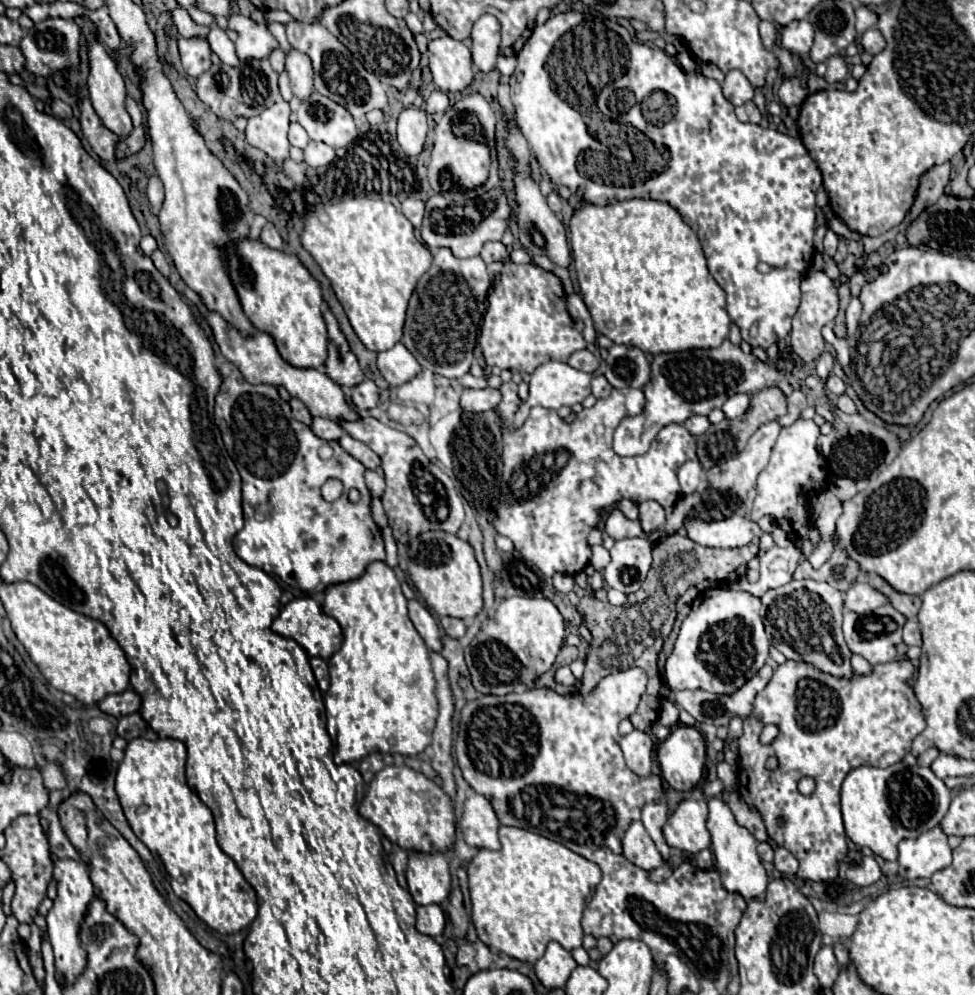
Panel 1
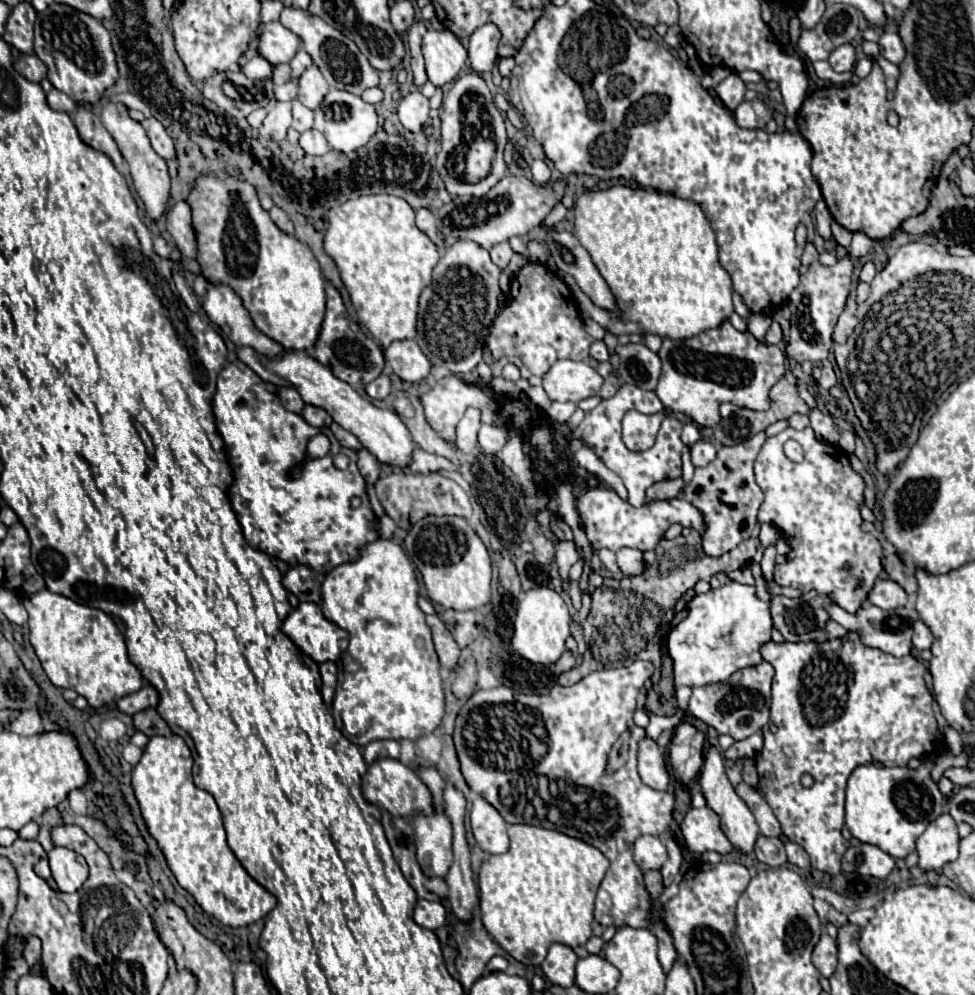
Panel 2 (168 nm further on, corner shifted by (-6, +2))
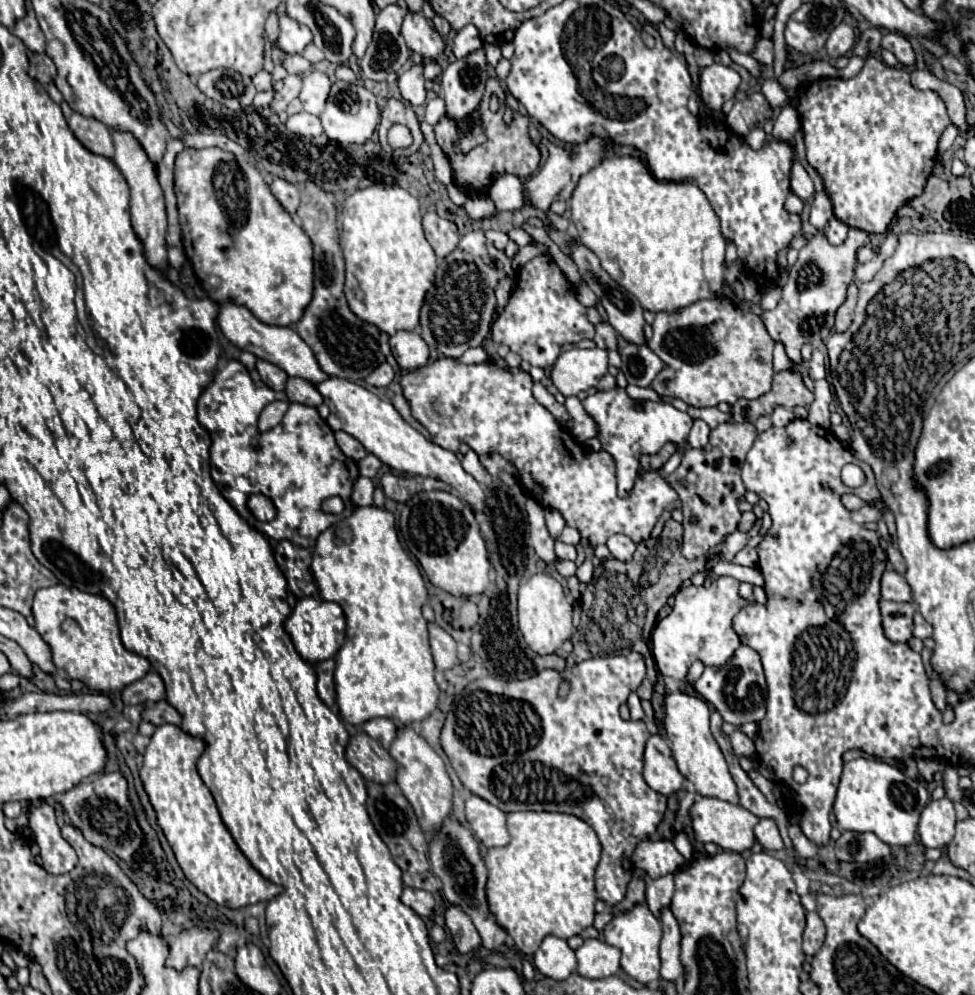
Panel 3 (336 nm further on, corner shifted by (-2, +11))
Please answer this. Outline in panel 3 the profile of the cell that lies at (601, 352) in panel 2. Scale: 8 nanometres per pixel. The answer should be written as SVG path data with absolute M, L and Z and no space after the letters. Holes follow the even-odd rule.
M601 322L597 326L597 332L595 332L595 344L599 348L605 348L605 350L617 350L617 332L611 328L611 324L607 322Z

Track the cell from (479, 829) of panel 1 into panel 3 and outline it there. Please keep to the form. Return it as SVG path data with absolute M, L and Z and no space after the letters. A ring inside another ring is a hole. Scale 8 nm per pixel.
M471 796L465 802L465 814L473 834L477 836L477 840L481 840L483 846L495 848L509 844L511 838L505 828L505 814L497 806L479 796Z

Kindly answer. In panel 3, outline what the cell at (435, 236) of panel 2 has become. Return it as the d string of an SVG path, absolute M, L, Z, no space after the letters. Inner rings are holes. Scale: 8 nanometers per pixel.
M427 212L423 216L423 228L425 228L425 238L427 242L433 246L435 254L439 258L451 254L457 244L459 244L459 230L457 224L451 220L445 220L441 216L437 216L435 212Z

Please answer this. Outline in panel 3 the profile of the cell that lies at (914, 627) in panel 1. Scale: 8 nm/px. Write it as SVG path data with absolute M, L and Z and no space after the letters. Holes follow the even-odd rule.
M917 612L917 614L915 614L915 630L913 630L913 636L917 636L917 638L925 640L925 638L929 638L929 636L931 636L931 632L933 632L931 624L927 624L927 622L925 622L925 618Z

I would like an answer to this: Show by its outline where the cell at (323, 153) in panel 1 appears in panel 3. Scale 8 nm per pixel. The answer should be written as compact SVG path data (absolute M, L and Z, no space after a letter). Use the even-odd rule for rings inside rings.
M299 112L299 114L293 114L287 118L285 122L287 130L297 134L297 136L307 136L307 138L315 138L319 134L323 134L323 126L321 126L321 120L317 116L311 116L307 112Z

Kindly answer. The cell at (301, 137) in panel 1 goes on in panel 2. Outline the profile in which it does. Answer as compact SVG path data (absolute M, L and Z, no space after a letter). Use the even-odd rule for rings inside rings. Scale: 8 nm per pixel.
M293 101L293 129L303 133L311 127L313 127L313 111L301 105L299 101Z

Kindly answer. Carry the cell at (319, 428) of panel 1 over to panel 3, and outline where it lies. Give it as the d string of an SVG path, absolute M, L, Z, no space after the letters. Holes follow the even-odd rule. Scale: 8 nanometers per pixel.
M287 378L285 384L285 392L289 396L289 400L295 400L299 404L307 404L307 406L319 406L323 404L323 396L319 396L319 390L303 378Z

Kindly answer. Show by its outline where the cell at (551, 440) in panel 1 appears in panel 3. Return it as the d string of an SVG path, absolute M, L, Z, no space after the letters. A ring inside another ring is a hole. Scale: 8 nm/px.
M613 388L609 392L597 392L583 400L585 410L595 418L599 424L599 442L603 450L607 450L616 464L617 490L619 496L627 496L633 488L635 476L639 472L639 456L641 454L657 454L665 442L683 442L691 430L691 416L687 412L679 412L669 402L649 402L629 398L623 388Z

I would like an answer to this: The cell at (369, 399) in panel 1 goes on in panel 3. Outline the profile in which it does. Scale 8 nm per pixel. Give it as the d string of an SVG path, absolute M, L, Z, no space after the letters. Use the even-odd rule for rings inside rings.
M385 362L379 368L375 368L375 372L371 372L367 376L367 384L371 384L371 386L387 386L393 380L393 376L395 376L393 368Z

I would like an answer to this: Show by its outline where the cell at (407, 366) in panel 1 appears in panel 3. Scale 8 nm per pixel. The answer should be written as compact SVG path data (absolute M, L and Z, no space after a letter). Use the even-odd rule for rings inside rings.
M397 332L389 340L393 356L401 368L417 370L427 364L429 348L425 340L419 336L419 332Z

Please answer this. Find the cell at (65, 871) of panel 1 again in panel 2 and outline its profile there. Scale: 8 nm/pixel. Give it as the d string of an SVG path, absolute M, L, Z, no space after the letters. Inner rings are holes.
M55 847L53 851L49 851L49 865L55 883L63 893L75 893L89 877L85 859L79 859L75 851L65 847Z

